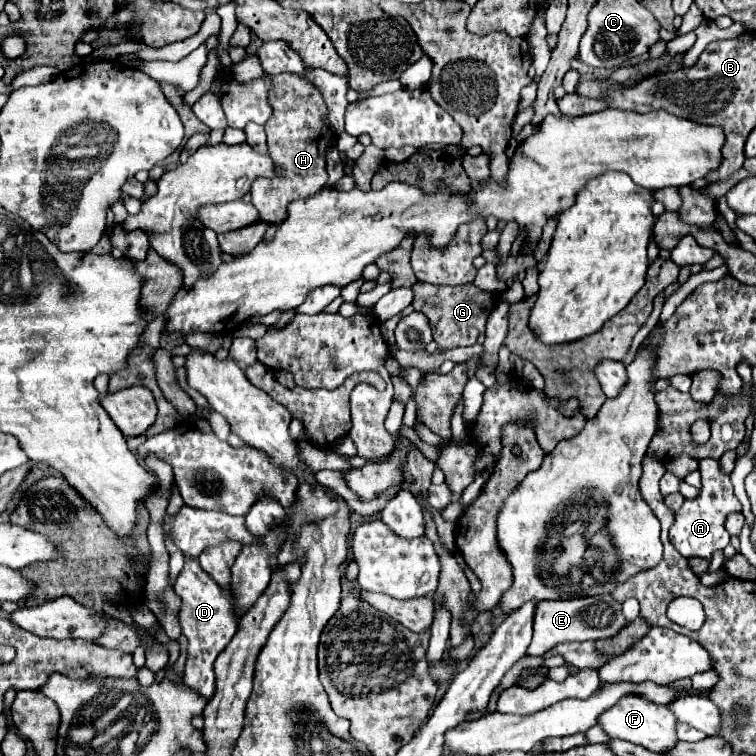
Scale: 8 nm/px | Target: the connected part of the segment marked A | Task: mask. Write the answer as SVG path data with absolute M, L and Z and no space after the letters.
M712 458L700 460L700 468L706 468L706 486L702 488L702 494L696 500L686 500L682 504L670 528L670 542L686 558L692 558L692 556L712 558L714 550L724 550L730 542L730 534L724 528L724 520L730 512L742 512L742 504L732 492L730 476L720 472L718 460L712 460Z

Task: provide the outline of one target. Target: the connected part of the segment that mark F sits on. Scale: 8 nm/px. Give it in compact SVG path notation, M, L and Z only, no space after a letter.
M626 694L608 710L606 714L600 714L598 726L610 736L610 738L622 738L634 744L640 744L652 752L666 752L670 750L678 738L676 738L676 716L666 706L656 706L654 702L648 702L646 698L640 698L640 694Z

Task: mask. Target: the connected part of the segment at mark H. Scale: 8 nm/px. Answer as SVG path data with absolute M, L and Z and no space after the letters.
M284 72L284 74L276 74L272 80L274 80L274 86L270 90L270 104L272 104L274 112L268 118L268 122L264 124L264 128L266 128L266 136L268 136L268 152L272 154L278 172L274 178L258 178L252 184L252 204L260 212L262 220L278 224L284 220L286 206L290 202L300 200L300 198L308 198L308 196L316 194L320 188L324 188L324 184L328 180L326 178L326 150L336 146L338 136L324 122L326 114L328 114L328 106L326 106L322 94L316 90L316 86L310 84L308 78L300 78L296 74Z

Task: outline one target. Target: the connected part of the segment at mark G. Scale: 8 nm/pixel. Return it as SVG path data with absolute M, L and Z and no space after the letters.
M416 282L412 290L414 290L412 306L416 312L422 312L428 316L434 332L434 340L440 344L442 350L476 344L478 336L484 334L484 324L490 312L498 304L498 298L494 292L478 290L474 282L462 284L462 286L432 286L428 282Z

